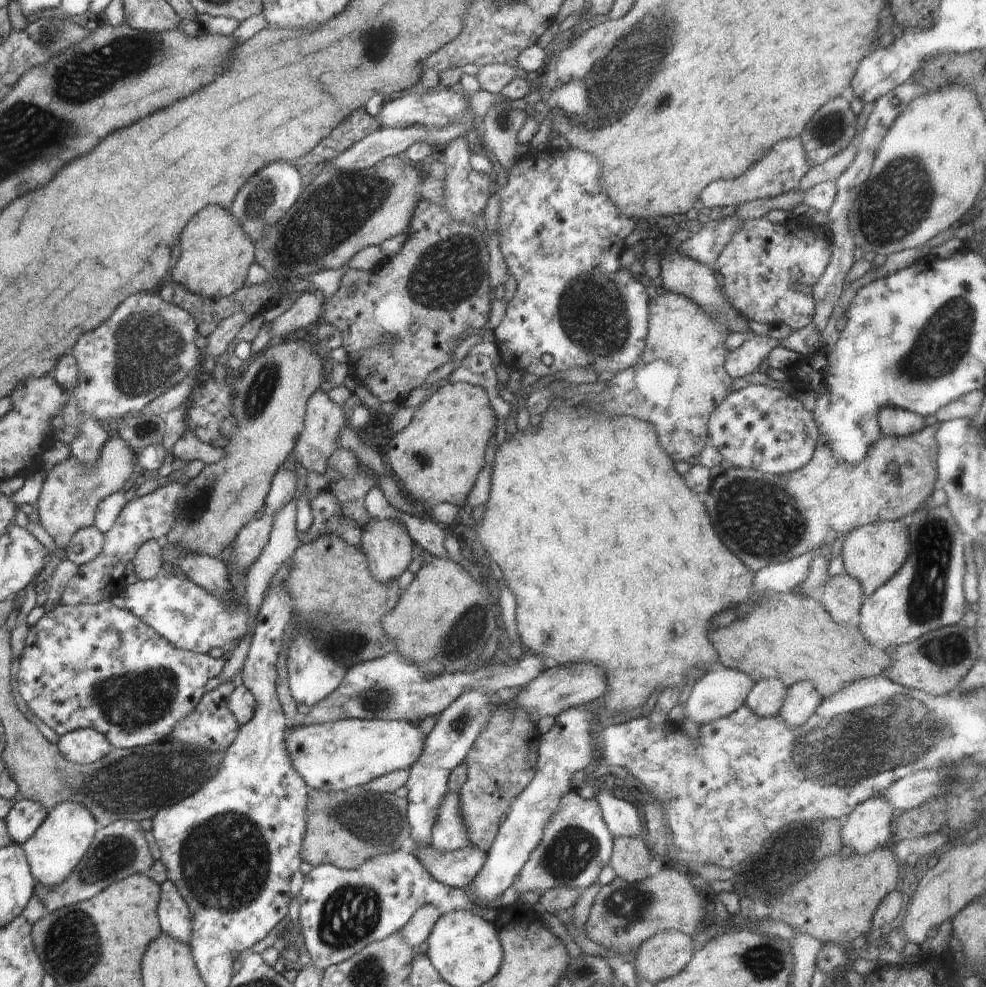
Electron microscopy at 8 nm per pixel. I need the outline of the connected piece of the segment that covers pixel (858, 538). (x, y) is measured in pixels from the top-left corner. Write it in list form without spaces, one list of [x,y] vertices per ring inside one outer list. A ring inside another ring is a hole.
[[[877,520],[868,524],[857,526],[849,532],[843,540],[842,556],[844,572],[855,578],[862,587],[865,597],[870,596],[877,588],[880,588],[891,576],[898,572],[904,564],[910,550],[907,527],[900,520]]]

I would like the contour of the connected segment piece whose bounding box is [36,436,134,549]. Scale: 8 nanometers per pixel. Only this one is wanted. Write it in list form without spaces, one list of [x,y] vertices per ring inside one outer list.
[[[110,437],[99,450],[97,459],[91,463],[81,463],[70,456],[47,472],[36,508],[38,523],[52,536],[57,548],[65,549],[76,532],[92,526],[100,502],[124,488],[130,474],[134,472],[134,454],[130,447],[123,438]]]

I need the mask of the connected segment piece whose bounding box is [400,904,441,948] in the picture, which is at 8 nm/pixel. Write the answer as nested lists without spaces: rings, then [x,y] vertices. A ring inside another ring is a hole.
[[[434,905],[421,906],[400,930],[405,941],[414,948],[424,948],[425,940],[440,915],[441,912]]]

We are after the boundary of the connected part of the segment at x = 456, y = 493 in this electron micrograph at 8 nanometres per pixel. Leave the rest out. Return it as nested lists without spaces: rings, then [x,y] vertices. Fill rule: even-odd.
[[[467,382],[446,383],[432,392],[415,410],[412,422],[403,431],[395,433],[389,441],[387,455],[390,468],[394,470],[406,494],[420,502],[425,509],[442,502],[462,507],[478,474],[486,465],[484,452],[495,430],[495,413],[488,400],[488,393],[484,387]]]

